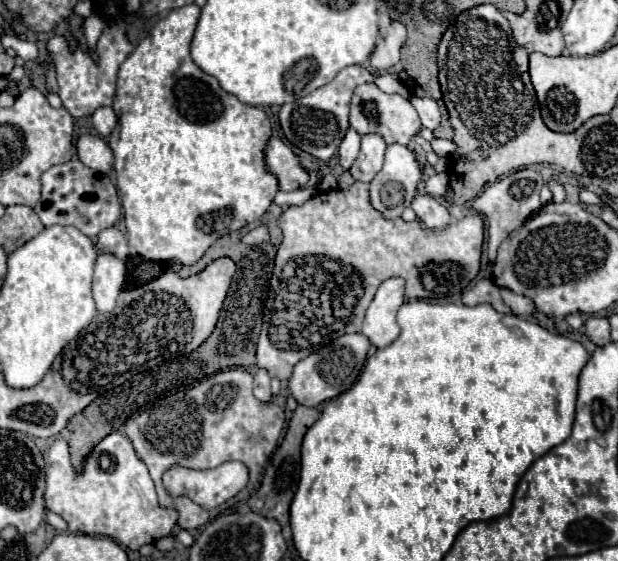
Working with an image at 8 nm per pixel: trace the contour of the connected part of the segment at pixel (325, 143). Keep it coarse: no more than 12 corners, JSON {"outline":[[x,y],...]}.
{"outline":[[360,65],[284,103],[286,139],[322,161],[348,131],[356,85],[384,79]]}

